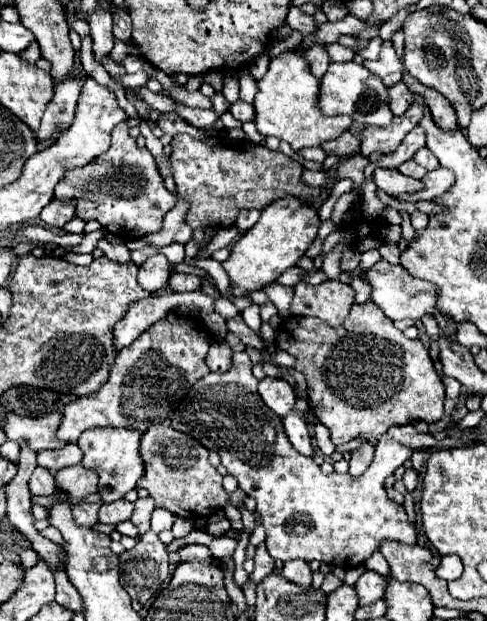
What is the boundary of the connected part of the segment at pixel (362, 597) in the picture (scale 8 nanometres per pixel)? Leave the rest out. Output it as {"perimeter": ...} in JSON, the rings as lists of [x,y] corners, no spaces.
{"perimeter":[[[365,571],[355,583],[355,591],[359,595],[359,605],[369,605],[369,603],[381,599],[381,595],[385,595],[385,587],[387,587],[387,577],[379,575],[375,571]]]}

